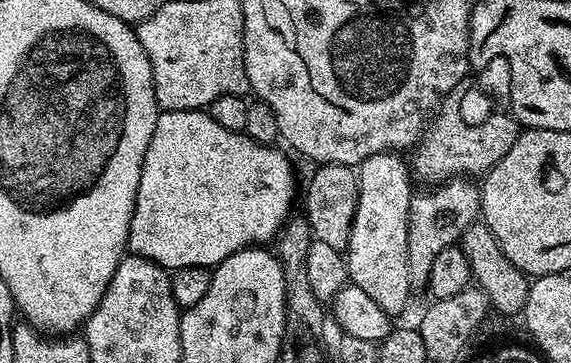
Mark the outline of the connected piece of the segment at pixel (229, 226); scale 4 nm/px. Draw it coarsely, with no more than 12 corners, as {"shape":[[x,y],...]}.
{"shape":[[205,110],[158,113],[128,249],[170,272],[269,244],[297,182]]}

